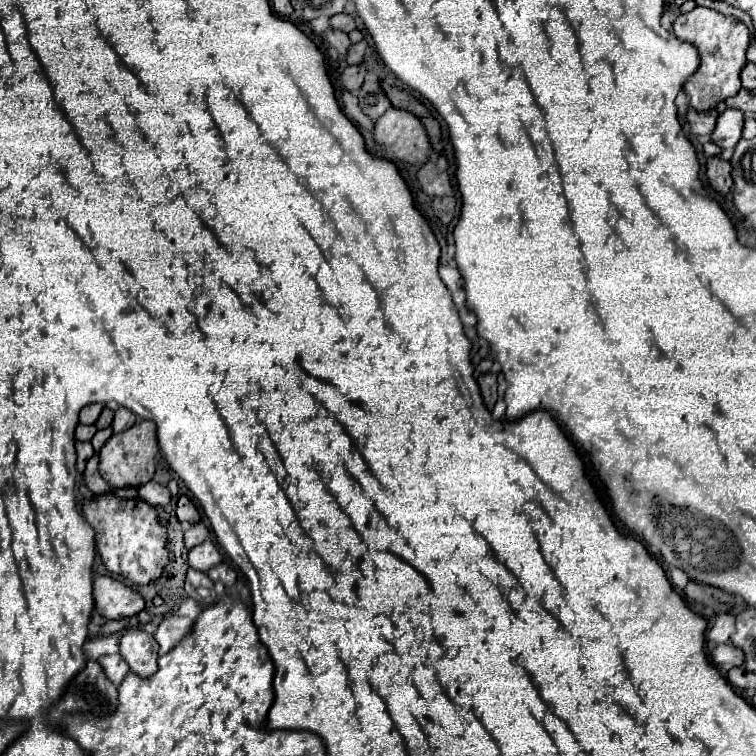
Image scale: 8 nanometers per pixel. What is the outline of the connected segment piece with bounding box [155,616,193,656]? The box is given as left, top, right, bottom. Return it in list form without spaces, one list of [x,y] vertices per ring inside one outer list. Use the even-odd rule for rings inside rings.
[[[167,616],[155,634],[155,640],[159,644],[159,656],[167,654],[193,626],[193,620],[181,618],[181,616]]]

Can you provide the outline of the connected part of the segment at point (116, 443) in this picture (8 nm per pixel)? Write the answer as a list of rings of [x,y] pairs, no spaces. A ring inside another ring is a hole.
[[[117,408],[111,428],[119,434],[113,434],[109,438],[109,442],[99,452],[99,456],[101,456],[101,474],[111,486],[117,486],[117,488],[125,488],[125,486],[139,488],[141,484],[147,484],[155,474],[155,458],[159,454],[155,424],[149,422],[149,420],[139,420],[137,424],[135,422],[137,422],[137,416],[133,412],[129,412],[127,408]]]

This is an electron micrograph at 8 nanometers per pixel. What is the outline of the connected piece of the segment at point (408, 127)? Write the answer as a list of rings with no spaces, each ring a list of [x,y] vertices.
[[[389,108],[375,124],[375,142],[391,148],[393,158],[425,164],[429,158],[429,136],[417,116],[401,108]]]

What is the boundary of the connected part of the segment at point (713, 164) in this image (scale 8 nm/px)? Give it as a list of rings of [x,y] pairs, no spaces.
[[[711,158],[707,162],[707,180],[711,184],[711,188],[719,194],[727,194],[733,188],[733,178],[731,178],[731,166],[729,162],[721,160],[721,158]]]

